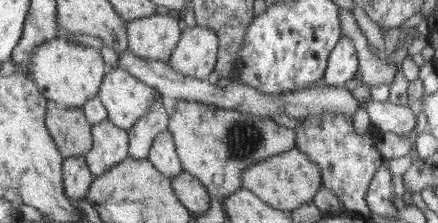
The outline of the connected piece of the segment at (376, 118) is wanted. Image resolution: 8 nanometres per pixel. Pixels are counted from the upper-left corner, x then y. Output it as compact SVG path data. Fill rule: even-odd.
M370 100L365 110L371 126L380 131L405 136L415 127L416 117L408 106L392 105L388 100L381 103Z

